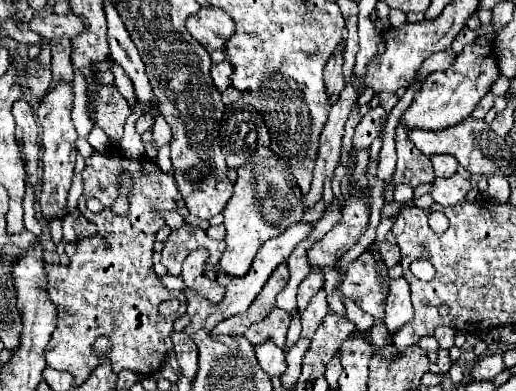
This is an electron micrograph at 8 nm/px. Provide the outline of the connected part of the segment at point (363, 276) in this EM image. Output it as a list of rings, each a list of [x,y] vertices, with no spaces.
[[[368,249],[347,267],[340,291],[366,313],[372,313],[374,319],[384,317],[384,299],[389,295],[390,285],[378,283],[376,261]]]

